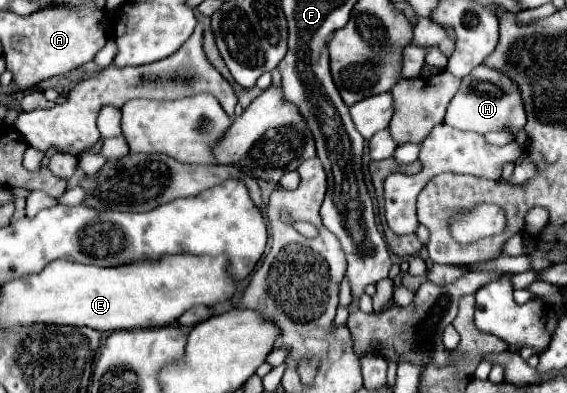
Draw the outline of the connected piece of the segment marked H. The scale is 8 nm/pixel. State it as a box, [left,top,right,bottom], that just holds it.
[444,65,526,135]

